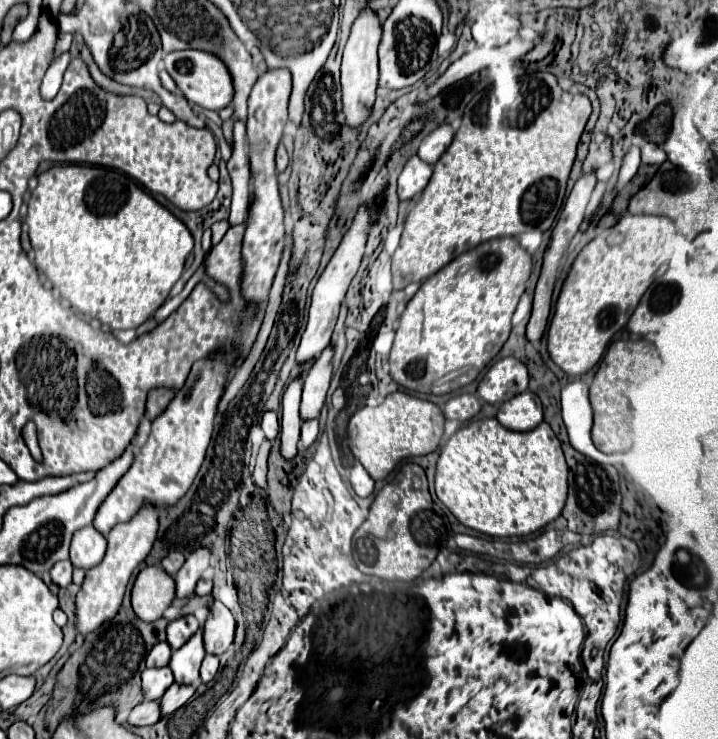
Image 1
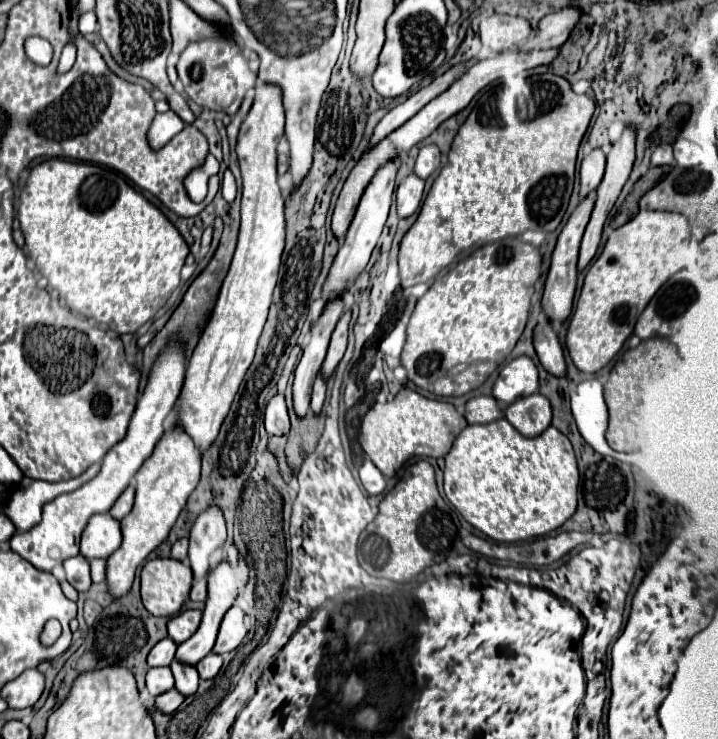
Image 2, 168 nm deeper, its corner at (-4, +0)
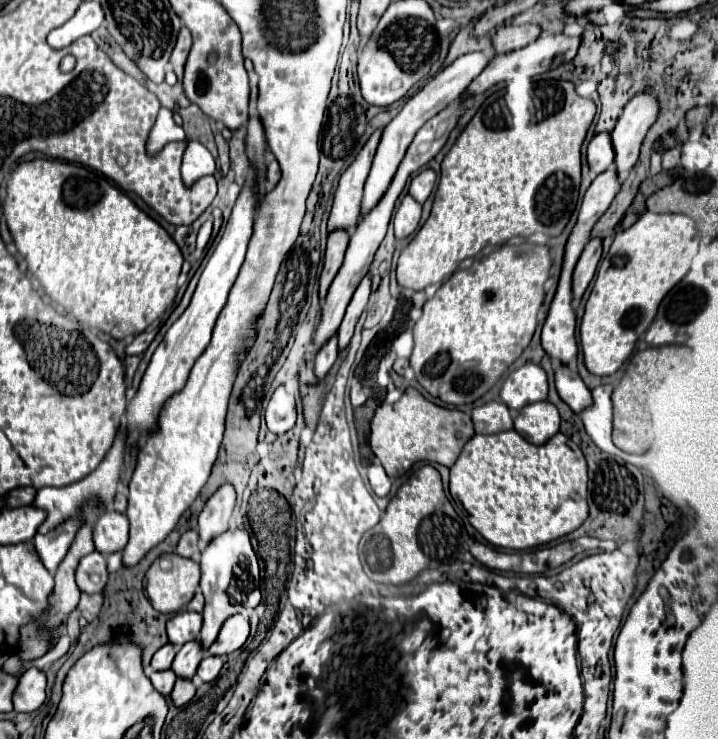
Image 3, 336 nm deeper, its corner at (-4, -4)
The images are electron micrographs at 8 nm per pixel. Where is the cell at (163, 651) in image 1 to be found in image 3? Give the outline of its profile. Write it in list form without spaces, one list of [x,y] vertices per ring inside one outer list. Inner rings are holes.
[[[166,643],[164,647],[160,647],[160,649],[154,653],[154,657],[152,657],[152,669],[156,669],[156,671],[168,669],[170,663],[172,663],[172,659],[174,659],[174,655],[176,655],[174,645],[172,645],[172,643]]]

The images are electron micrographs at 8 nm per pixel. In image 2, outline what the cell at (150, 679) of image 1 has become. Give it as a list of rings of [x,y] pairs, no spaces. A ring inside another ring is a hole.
[[[156,667],[156,669],[150,669],[148,675],[146,675],[146,685],[148,685],[148,691],[156,697],[160,693],[166,693],[174,687],[174,677],[172,677],[172,671],[170,667]]]

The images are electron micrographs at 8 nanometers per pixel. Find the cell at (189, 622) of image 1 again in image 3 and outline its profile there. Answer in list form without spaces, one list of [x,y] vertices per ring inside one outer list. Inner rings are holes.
[[[180,611],[166,623],[170,643],[178,647],[182,647],[188,641],[196,641],[200,627],[202,627],[202,615],[194,611]]]

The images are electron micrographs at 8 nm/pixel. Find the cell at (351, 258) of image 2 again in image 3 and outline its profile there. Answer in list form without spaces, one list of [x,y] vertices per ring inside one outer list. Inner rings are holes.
[[[468,53],[468,55],[458,57],[450,67],[446,67],[436,77],[432,77],[414,97],[410,97],[406,101],[406,105],[402,107],[402,111],[384,127],[382,139],[380,139],[380,145],[378,145],[378,151],[376,151],[376,157],[374,157],[374,163],[372,163],[372,169],[370,169],[370,175],[368,175],[366,185],[364,185],[364,197],[362,197],[362,207],[360,207],[360,217],[362,219],[386,195],[386,191],[388,191],[388,187],[390,187],[390,183],[392,183],[392,179],[394,179],[394,175],[398,171],[398,165],[402,163],[402,159],[406,155],[406,149],[414,141],[418,129],[428,119],[432,119],[434,115],[438,115],[444,107],[448,107],[450,103],[458,101],[458,95],[462,95],[462,91],[470,85],[470,79],[474,79],[474,77],[480,75],[482,67],[486,67],[488,61],[490,61],[490,55],[488,53]]]

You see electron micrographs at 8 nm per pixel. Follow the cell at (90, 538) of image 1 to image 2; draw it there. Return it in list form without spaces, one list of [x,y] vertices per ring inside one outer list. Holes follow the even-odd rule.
[[[98,513],[94,515],[80,541],[80,553],[86,559],[96,559],[96,557],[110,557],[122,543],[122,531],[120,531],[120,521],[114,519],[110,513]]]

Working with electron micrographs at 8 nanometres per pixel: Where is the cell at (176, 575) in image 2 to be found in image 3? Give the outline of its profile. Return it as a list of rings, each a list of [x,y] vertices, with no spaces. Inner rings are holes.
[[[180,555],[166,557],[172,561],[172,569],[164,571],[158,561],[154,561],[146,571],[144,591],[156,611],[178,613],[194,597],[200,581],[200,565]]]

